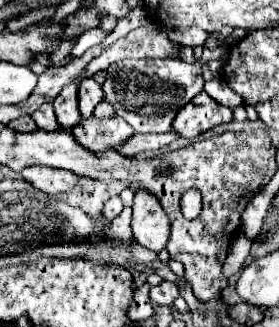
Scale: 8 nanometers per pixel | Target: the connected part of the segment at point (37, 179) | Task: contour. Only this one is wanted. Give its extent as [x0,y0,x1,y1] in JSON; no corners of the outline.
[21,168,79,194]

